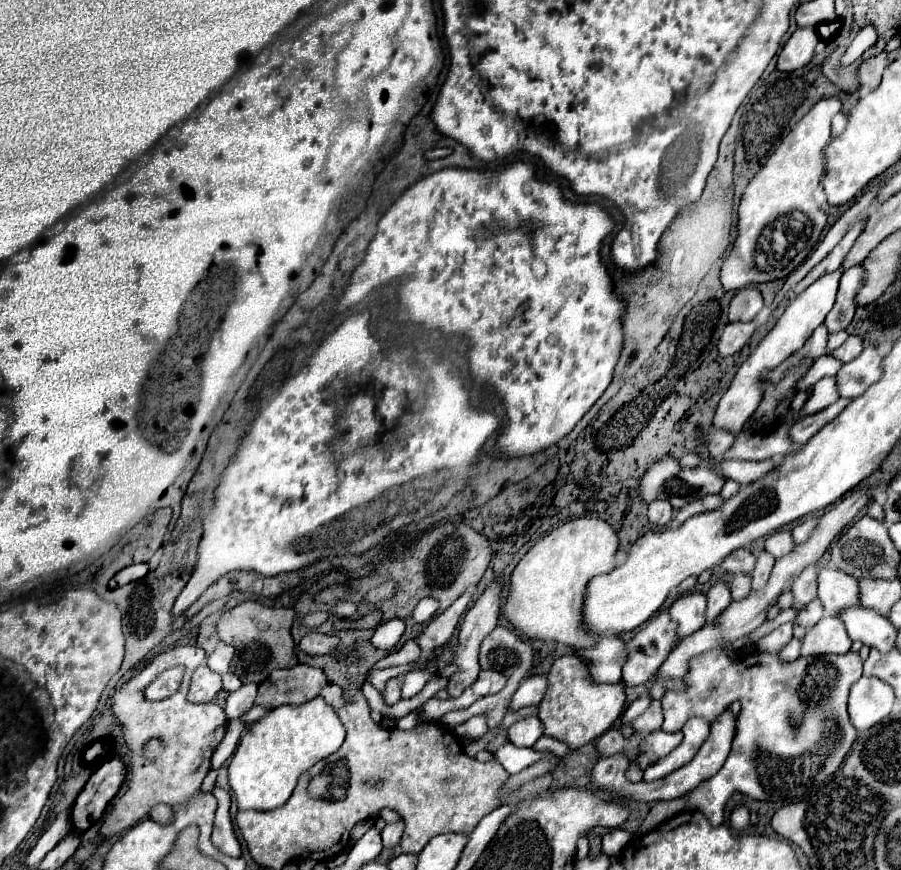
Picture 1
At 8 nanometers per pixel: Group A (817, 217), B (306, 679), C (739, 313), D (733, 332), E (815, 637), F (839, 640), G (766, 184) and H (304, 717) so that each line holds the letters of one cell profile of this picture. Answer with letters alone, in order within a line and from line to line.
A G
B
C
D
E F
H

